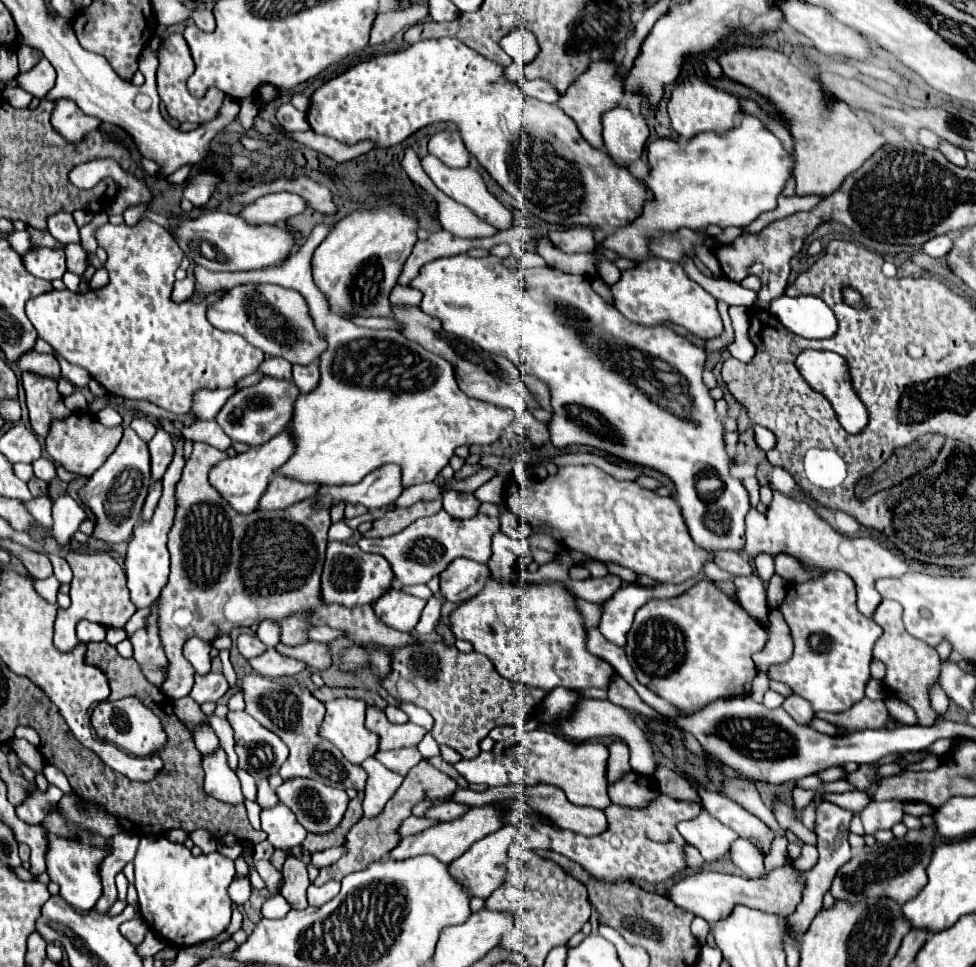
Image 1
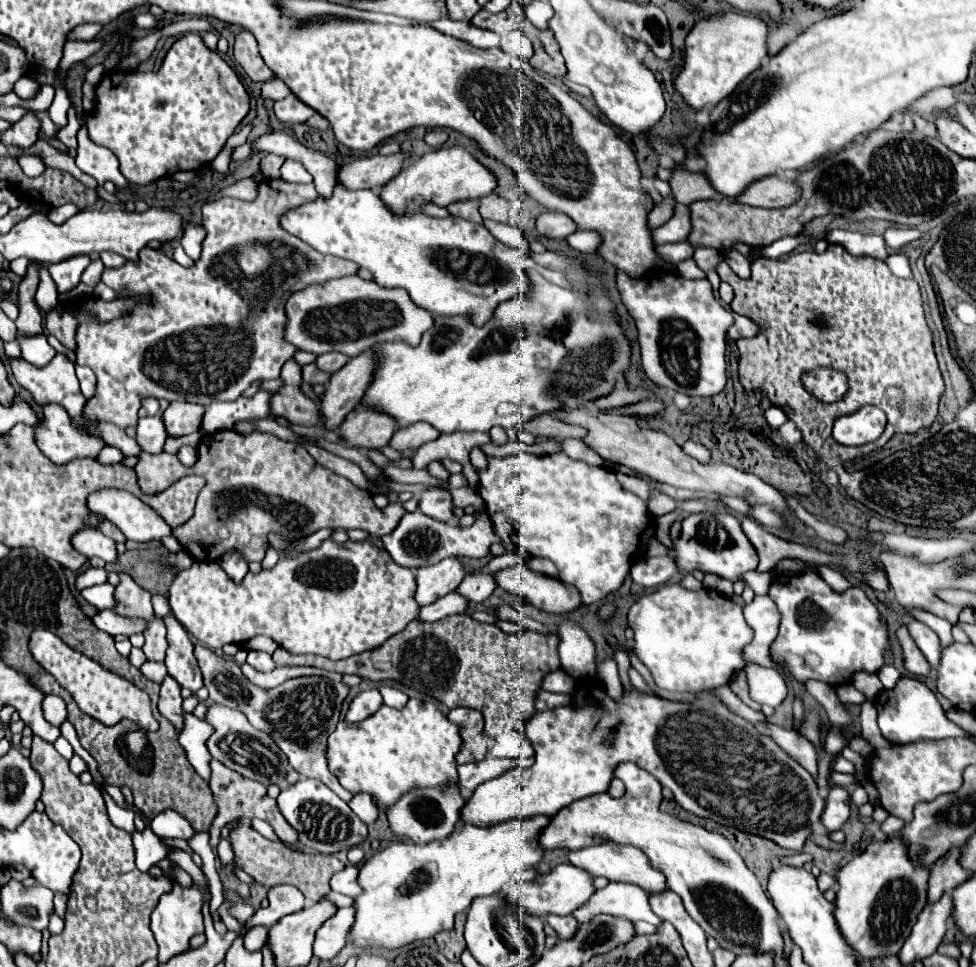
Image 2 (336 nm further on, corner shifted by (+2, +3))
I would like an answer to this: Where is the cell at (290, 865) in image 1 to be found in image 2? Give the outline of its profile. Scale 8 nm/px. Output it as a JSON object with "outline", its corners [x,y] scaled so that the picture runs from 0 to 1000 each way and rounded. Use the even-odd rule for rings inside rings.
{"outline":[[[216,785],[216,806],[214,806],[214,814],[216,814],[216,820],[220,820],[220,830],[222,830],[222,843],[214,855],[214,863],[216,863],[216,876],[220,878],[222,872],[224,872],[224,866],[226,866],[226,857],[243,847],[243,845],[265,845],[269,849],[274,849],[280,859],[284,861],[284,866],[290,870],[290,872],[298,872],[302,874],[306,870],[306,866],[302,863],[302,859],[298,859],[298,853],[290,847],[286,835],[284,835],[284,828],[274,824],[274,814],[267,812],[267,810],[261,810],[257,806],[251,806],[249,801],[245,801],[243,797],[237,797],[235,793],[228,793],[228,789],[224,789],[222,785]]]}

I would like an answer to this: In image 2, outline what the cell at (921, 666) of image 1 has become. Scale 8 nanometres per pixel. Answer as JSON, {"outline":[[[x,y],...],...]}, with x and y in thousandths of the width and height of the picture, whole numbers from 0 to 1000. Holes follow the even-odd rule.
{"outline":[[[921,648],[919,650],[919,663],[923,667],[923,673],[925,673],[925,686],[927,686],[927,692],[940,700],[948,700],[952,698],[952,686],[950,681],[946,679],[946,675],[938,669],[929,648]]]}

